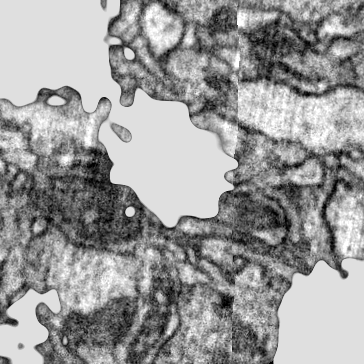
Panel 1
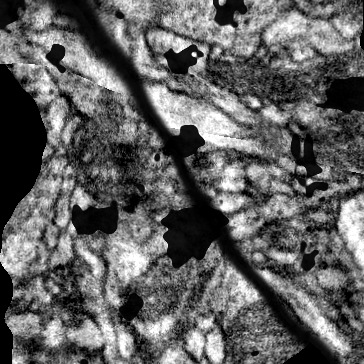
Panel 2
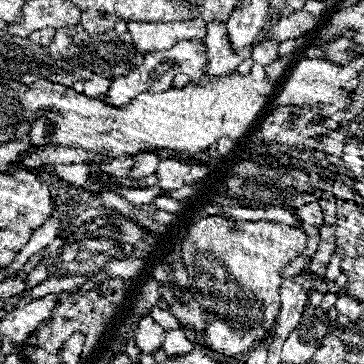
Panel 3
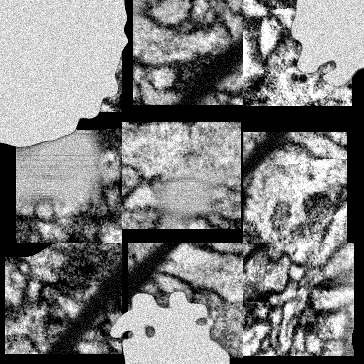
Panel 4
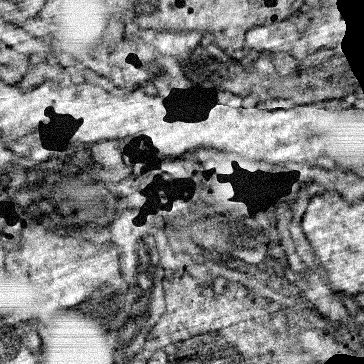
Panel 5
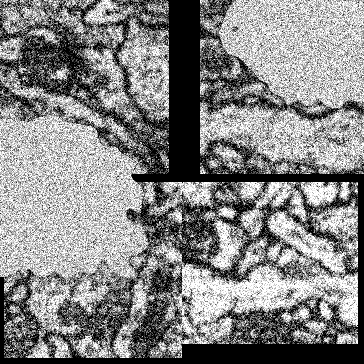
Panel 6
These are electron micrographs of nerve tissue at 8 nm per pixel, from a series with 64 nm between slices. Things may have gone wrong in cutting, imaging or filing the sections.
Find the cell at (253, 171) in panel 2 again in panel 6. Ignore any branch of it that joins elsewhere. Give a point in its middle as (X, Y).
(234, 160)

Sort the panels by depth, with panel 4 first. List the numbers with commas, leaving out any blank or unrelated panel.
4, 6, 1, 5, 3, 2

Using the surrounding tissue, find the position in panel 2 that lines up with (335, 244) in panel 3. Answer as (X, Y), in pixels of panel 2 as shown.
(54, 227)

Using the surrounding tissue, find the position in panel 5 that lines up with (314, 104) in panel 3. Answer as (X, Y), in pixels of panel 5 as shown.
(18, 120)

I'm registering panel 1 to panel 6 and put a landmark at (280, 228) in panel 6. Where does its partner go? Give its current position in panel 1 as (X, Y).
(123, 68)

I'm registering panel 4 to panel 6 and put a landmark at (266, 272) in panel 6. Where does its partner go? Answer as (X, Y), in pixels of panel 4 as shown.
(213, 19)

